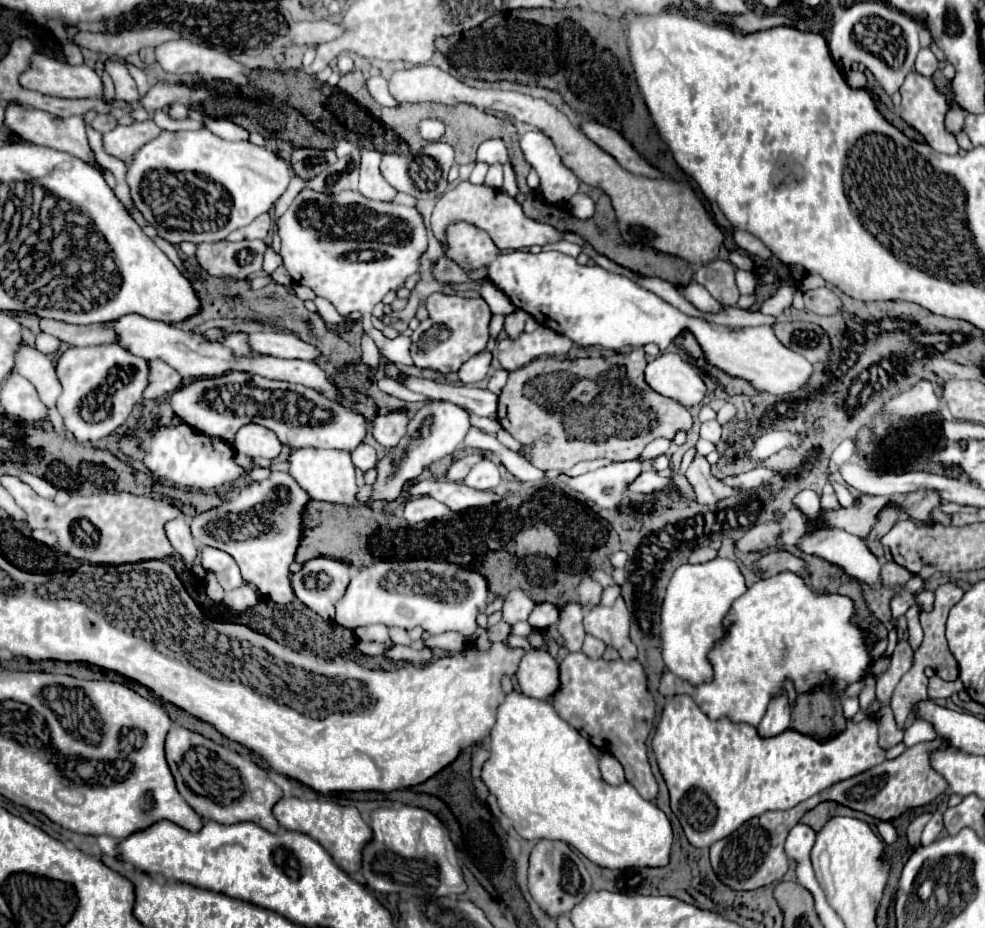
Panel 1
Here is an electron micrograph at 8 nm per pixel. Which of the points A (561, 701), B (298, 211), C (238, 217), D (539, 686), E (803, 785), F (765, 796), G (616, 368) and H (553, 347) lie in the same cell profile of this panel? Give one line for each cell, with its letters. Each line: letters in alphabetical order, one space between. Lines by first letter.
A
B
C
D
E F
G
H

